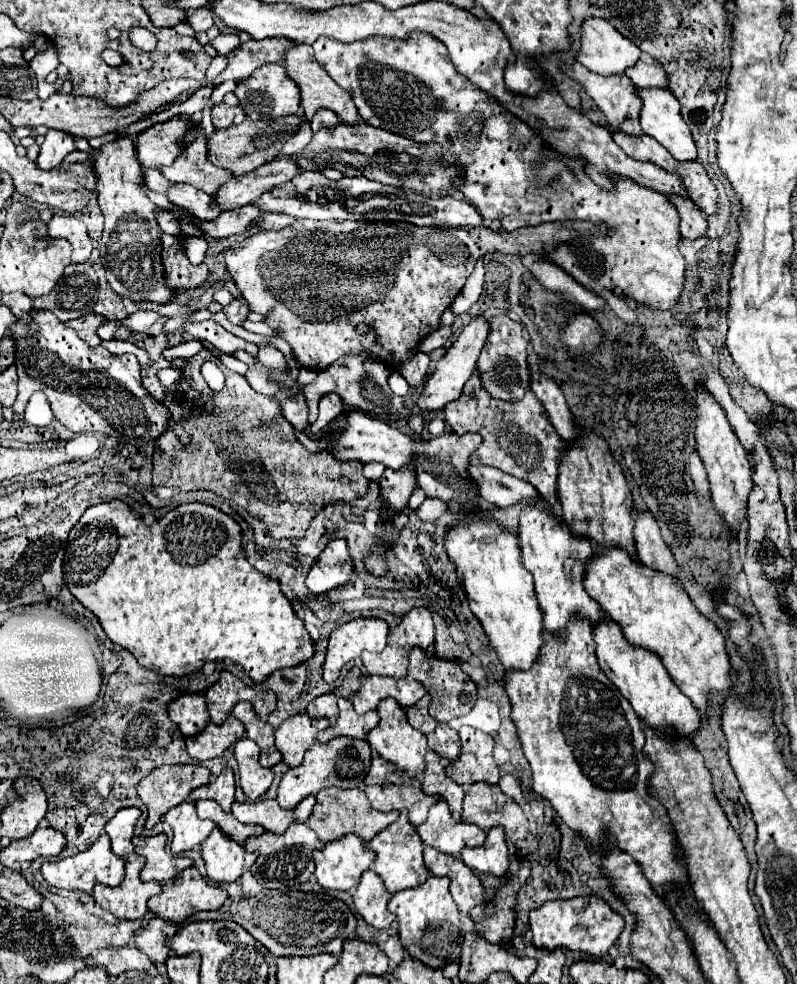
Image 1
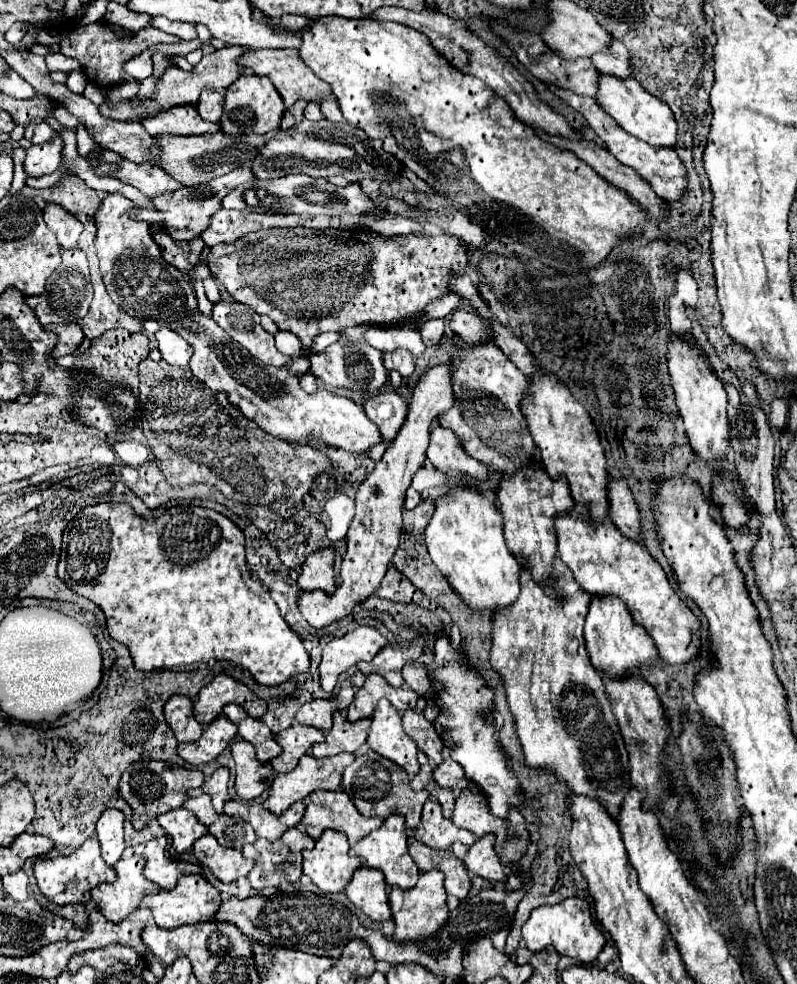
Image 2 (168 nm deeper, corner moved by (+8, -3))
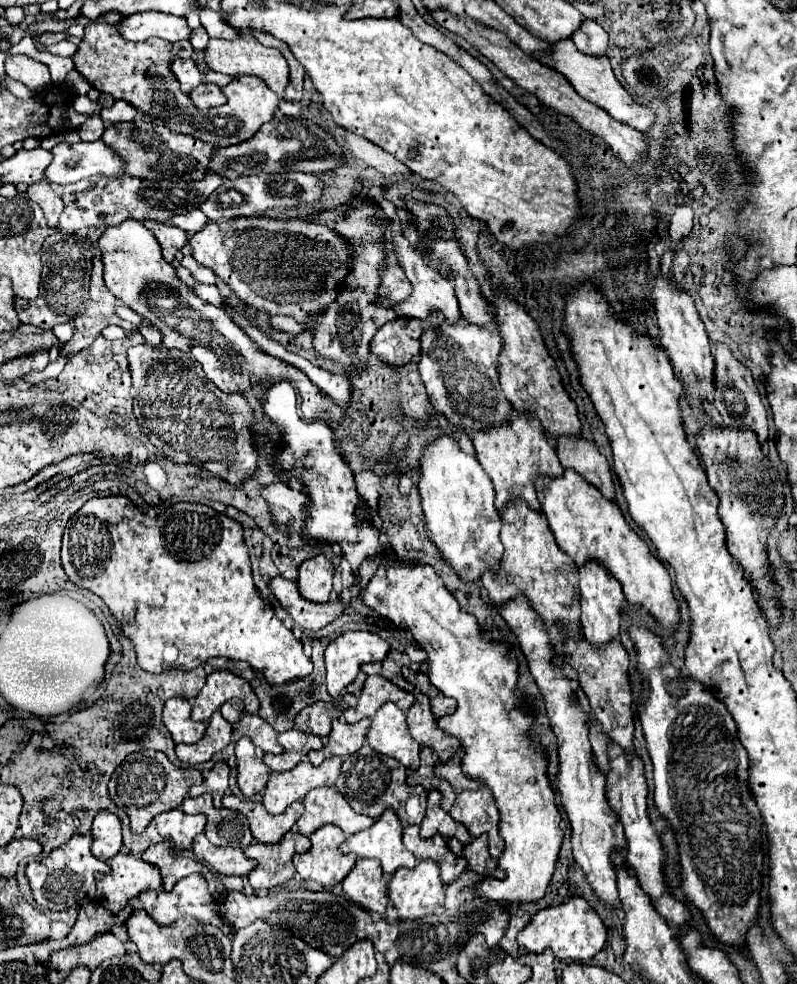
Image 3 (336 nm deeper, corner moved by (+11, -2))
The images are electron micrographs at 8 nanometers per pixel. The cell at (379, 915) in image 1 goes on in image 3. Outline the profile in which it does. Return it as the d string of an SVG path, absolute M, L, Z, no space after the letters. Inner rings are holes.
M358 861L342 881L342 889L350 901L360 903L368 911L378 915L386 913L386 877L382 875L380 861Z

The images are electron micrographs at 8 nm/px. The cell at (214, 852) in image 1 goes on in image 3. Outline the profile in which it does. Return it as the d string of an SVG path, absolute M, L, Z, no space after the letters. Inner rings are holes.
M200 833L194 839L192 851L200 863L212 867L216 873L222 873L222 875L244 877L256 867L256 861L248 859L242 849L238 849L238 847L216 847L206 839L204 833Z

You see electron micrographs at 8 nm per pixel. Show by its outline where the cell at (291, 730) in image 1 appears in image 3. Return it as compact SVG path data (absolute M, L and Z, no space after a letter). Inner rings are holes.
M290 729L290 731L284 731L278 735L278 743L284 747L284 753L280 755L272 755L272 753L266 753L264 755L264 763L272 769L272 771L288 771L292 769L294 765L298 765L302 761L302 757L310 751L310 749L322 749L324 743L320 737L316 735L310 735L310 733L304 733L300 729Z

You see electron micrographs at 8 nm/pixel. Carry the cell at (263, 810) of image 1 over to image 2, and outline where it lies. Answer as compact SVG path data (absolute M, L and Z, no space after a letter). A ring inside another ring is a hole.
M237 800L225 802L225 814L229 816L241 816L245 822L249 822L259 838L265 840L277 840L281 838L289 828L297 826L305 814L305 802L295 802L291 810L287 810L283 816L271 814L263 804L243 804Z

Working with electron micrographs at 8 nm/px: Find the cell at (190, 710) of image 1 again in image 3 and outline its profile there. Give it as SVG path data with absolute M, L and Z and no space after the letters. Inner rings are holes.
M172 697L164 705L164 725L176 743L196 743L202 739L206 725L190 719L190 703L180 697Z

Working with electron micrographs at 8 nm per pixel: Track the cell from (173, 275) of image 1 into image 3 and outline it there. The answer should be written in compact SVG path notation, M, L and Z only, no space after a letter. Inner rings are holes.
M144 221L144 227L150 229L154 233L154 237L158 239L160 247L162 247L162 257L172 263L176 259L176 253L184 249L184 245L188 243L188 235L182 229L170 227L166 223L156 223L156 221Z

